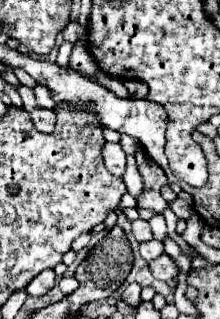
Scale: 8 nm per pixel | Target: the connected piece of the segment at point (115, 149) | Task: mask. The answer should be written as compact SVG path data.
M105 143L105 151L103 151L103 159L105 159L105 167L117 175L123 177L125 167L127 167L127 155L121 149L119 143Z

